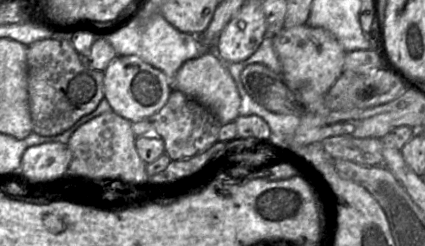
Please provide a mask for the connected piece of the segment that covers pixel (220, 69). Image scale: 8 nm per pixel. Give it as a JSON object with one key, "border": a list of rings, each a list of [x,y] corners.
{"border":[[[215,44],[202,56],[186,61],[172,81],[172,90],[178,90],[187,97],[209,109],[221,126],[234,122],[239,117],[241,98],[227,69],[227,64],[215,52]]]}

